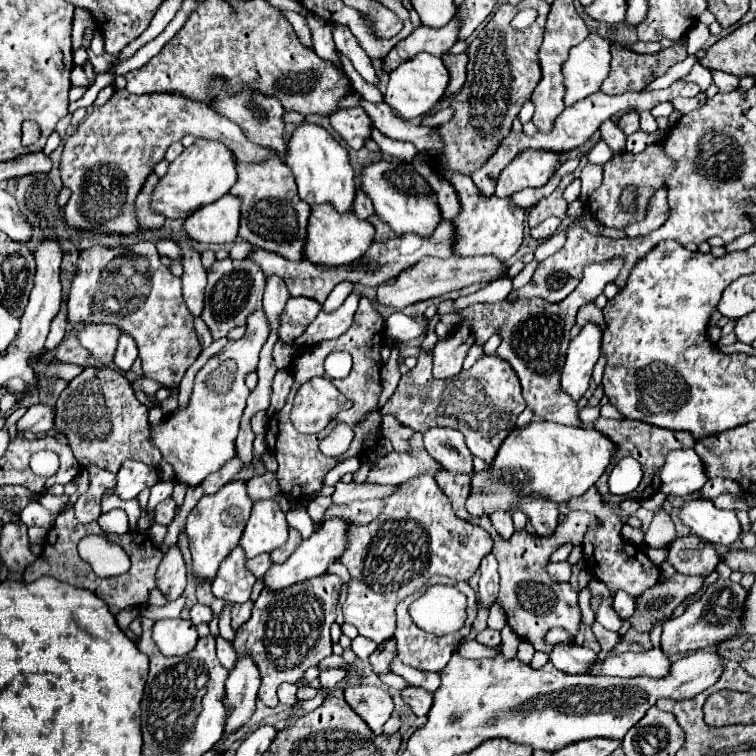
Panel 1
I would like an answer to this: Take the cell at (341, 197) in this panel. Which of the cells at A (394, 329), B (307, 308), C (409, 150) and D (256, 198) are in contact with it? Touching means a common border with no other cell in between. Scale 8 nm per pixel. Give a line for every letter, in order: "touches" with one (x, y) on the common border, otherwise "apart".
A: apart
B: apart
C: apart
D: touches (296, 184)

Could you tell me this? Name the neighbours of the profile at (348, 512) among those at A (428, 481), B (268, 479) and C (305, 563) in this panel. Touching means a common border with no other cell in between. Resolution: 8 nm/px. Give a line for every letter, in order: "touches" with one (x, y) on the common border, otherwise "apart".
A: touches (369, 521)
B: apart
C: touches (338, 518)

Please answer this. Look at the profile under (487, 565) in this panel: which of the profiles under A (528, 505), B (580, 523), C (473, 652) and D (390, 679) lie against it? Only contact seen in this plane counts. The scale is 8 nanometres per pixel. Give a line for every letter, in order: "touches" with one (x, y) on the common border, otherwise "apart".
A: apart
B: touches (498, 575)
C: apart
D: apart

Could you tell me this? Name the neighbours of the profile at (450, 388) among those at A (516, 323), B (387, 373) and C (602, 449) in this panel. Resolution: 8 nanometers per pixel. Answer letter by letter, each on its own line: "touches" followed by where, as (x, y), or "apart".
A: touches (515, 374)
B: touches (393, 393)
C: touches (501, 444)

